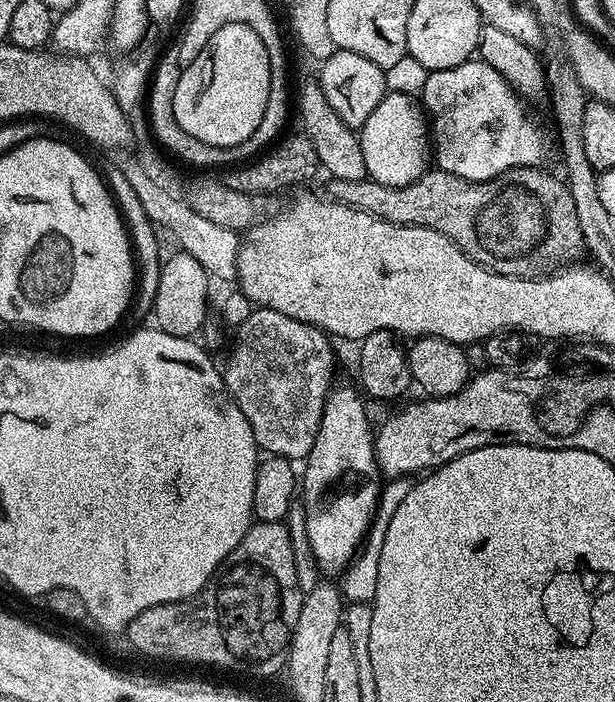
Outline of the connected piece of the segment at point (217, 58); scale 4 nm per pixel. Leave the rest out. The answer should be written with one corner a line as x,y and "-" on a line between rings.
227,24
222,26
222,30
218,30
210,37
206,47
198,54
198,58
194,58
194,62
185,64
184,73
178,78
178,86
174,90
174,118
178,122
178,126
182,126
182,130
186,130
186,134
198,138
198,142
207,144
210,148
233,148
238,146
242,142
246,142
250,138
250,134
254,134
254,130
258,130
258,126
266,114
266,102
272,95
270,76
270,54
266,50
262,38
258,38
258,34
254,34
252,25

